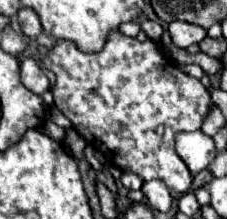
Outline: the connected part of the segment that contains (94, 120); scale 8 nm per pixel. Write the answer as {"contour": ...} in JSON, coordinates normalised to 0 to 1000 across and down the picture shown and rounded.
{"contour":[[[489,146],[454,228],[383,247],[322,192],[260,183],[251,210],[189,265],[189,301],[242,338],[242,384],[225,393],[242,484],[313,548],[322,584],[374,630],[383,658],[454,694],[480,740],[507,740],[559,785],[612,795],[630,822],[718,822],[762,904],[789,904],[833,868],[850,804],[815,740],[780,712],[762,621],[797,594],[850,603],[885,584],[885,557],[930,493],[930,438],[868,356],[789,329],[762,274],[718,247],[700,192],[612,192],[604,174]]]}

